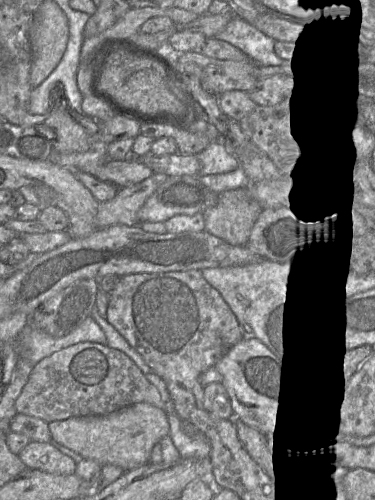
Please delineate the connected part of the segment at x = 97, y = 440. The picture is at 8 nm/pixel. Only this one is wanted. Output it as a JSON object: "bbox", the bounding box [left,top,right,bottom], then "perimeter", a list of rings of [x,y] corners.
{"bbox":[48,403,169,471],"perimeter":[[[136,403],[107,415],[72,417],[48,423],[54,441],[73,450],[83,458],[95,460],[102,465],[111,464],[129,471],[150,462],[151,451],[164,437],[169,436],[169,415],[163,409],[148,403]]]}

